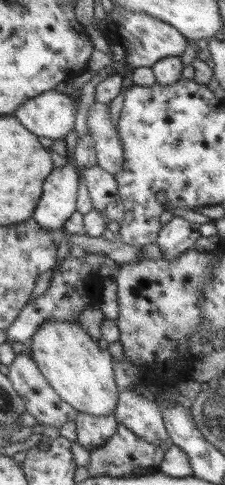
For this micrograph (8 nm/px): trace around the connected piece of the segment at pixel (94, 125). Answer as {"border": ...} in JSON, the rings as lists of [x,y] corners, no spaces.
{"border":[[[95,101],[87,110],[87,123],[89,134],[92,135],[94,141],[96,165],[114,176],[124,171],[124,147],[111,122],[110,102]]]}

